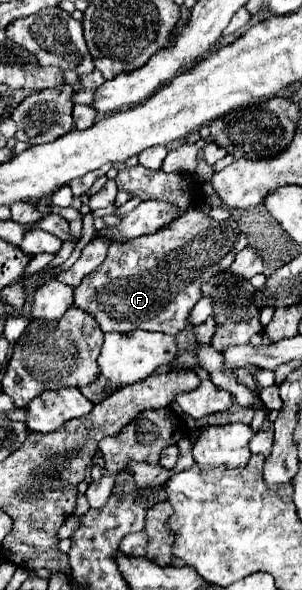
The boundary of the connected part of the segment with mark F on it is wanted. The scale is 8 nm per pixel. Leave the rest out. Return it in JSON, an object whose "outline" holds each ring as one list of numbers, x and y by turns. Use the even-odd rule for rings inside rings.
{"outline":[[199,208,173,220,169,230,157,230,147,238,113,242,101,268,93,270,75,288,75,306,91,312,103,332,133,332,137,328,179,334,187,328,187,316,201,298,201,286,213,272,233,264,237,252,247,246,247,236,235,220,217,222]]}

